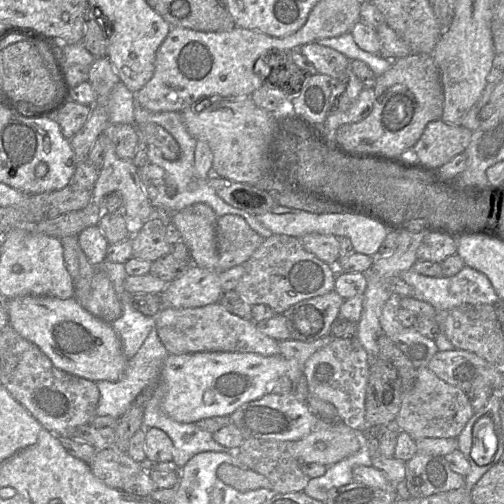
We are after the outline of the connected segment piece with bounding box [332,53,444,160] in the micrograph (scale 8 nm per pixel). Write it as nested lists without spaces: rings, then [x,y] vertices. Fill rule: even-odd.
[[[412,53],[408,56],[391,60],[390,68],[376,77],[373,108],[369,115],[356,123],[340,126],[332,136],[334,144],[342,149],[365,154],[376,154],[391,159],[401,160],[401,154],[413,148],[421,137],[426,125],[441,118],[444,103],[440,74],[432,55]]]

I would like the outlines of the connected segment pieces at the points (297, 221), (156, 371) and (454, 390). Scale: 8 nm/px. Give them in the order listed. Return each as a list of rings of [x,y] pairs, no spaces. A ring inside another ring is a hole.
[[[277,205],[269,213],[256,216],[274,235],[287,235],[301,238],[309,233],[318,233],[336,237],[347,237],[350,239],[355,252],[372,257],[378,256],[378,250],[382,242],[386,238],[388,232],[394,229],[371,214],[359,214],[355,212],[314,214],[281,205]]]
[[[153,328],[137,353],[128,361],[126,370],[120,380],[96,382],[100,397],[96,407],[96,416],[120,418],[132,405],[149,381],[159,378],[168,351],[159,339],[156,328]]]
[[[419,367],[414,386],[403,397],[395,424],[399,431],[408,433],[414,440],[457,438],[474,413],[464,391],[441,380],[427,367]]]

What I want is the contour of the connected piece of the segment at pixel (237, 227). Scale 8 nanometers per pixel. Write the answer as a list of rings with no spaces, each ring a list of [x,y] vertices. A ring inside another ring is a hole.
[[[227,214],[218,218],[216,242],[219,260],[216,269],[222,272],[245,263],[264,240],[241,216]]]

